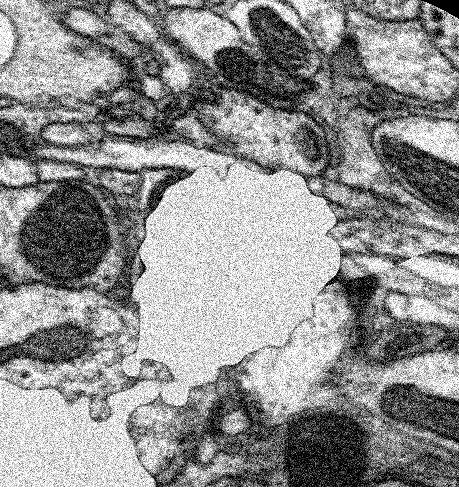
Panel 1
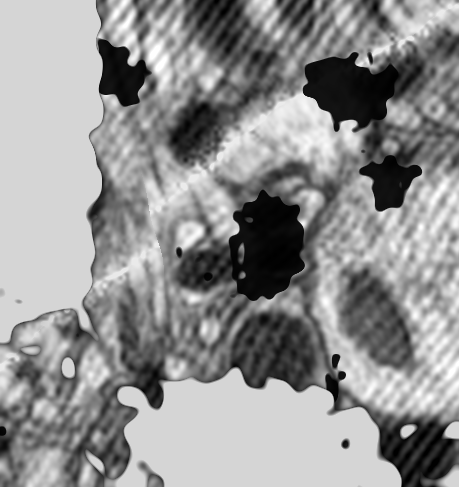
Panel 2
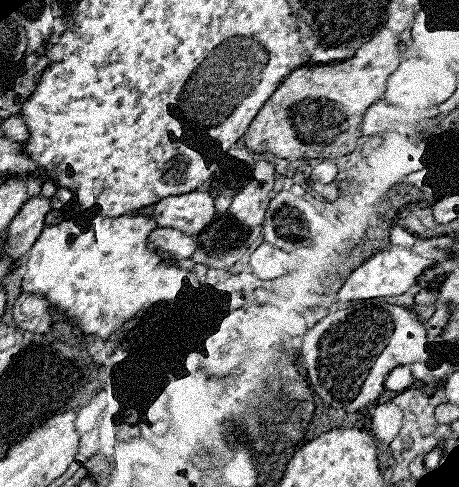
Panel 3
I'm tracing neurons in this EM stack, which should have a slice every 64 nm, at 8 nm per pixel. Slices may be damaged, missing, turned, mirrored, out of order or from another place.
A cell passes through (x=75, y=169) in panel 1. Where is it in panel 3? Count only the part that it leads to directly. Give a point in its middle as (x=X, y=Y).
(x=381, y=115)

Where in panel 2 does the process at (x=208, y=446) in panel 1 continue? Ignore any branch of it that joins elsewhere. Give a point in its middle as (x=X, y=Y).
(x=435, y=150)

